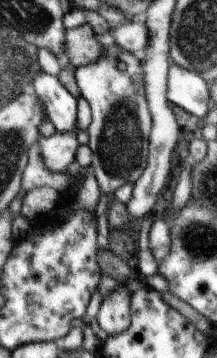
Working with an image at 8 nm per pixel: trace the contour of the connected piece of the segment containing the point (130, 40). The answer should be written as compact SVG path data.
M135 16L130 23L109 30L107 36L111 43L130 53L136 53L148 47L148 27L140 16Z

